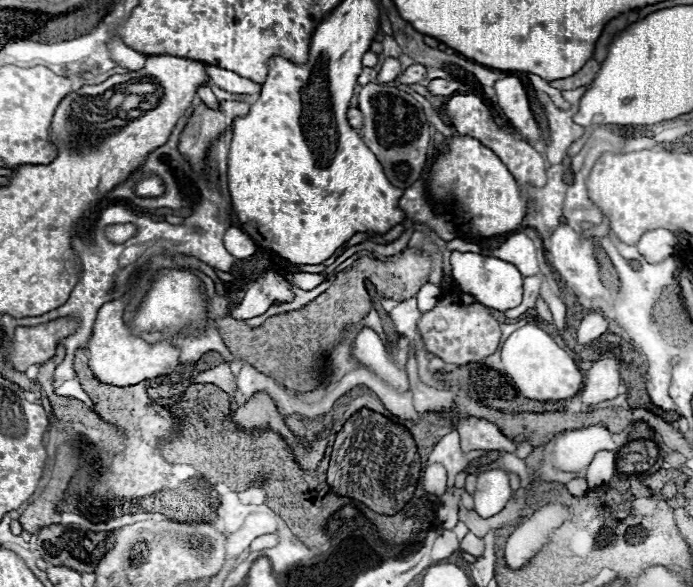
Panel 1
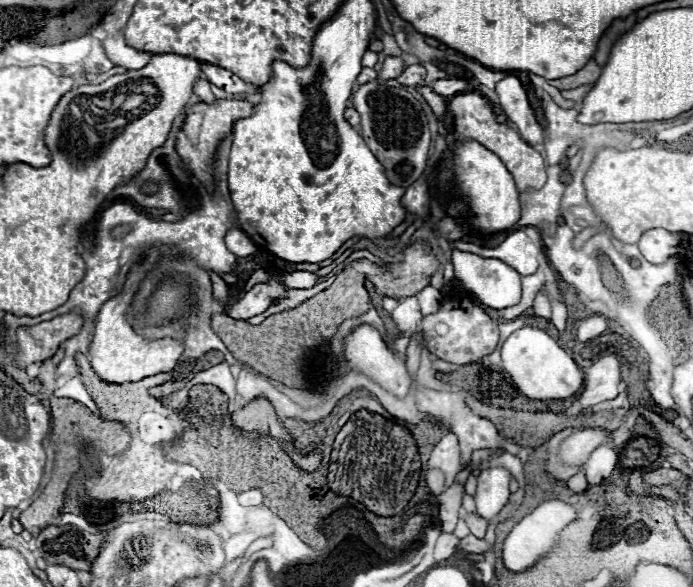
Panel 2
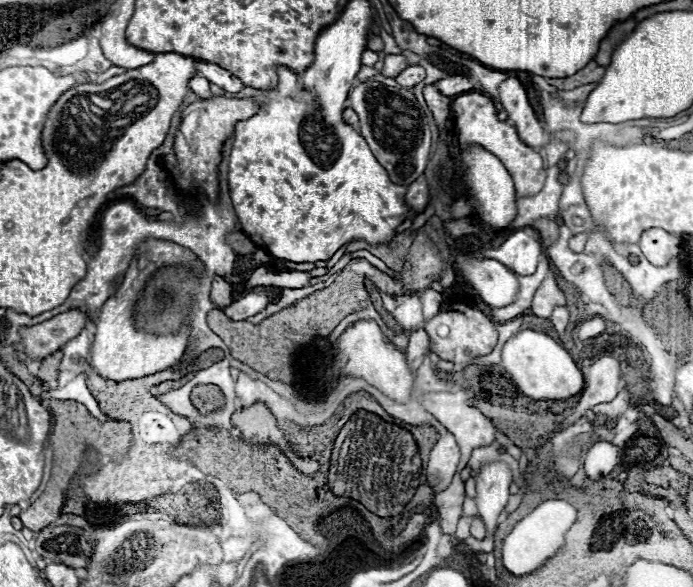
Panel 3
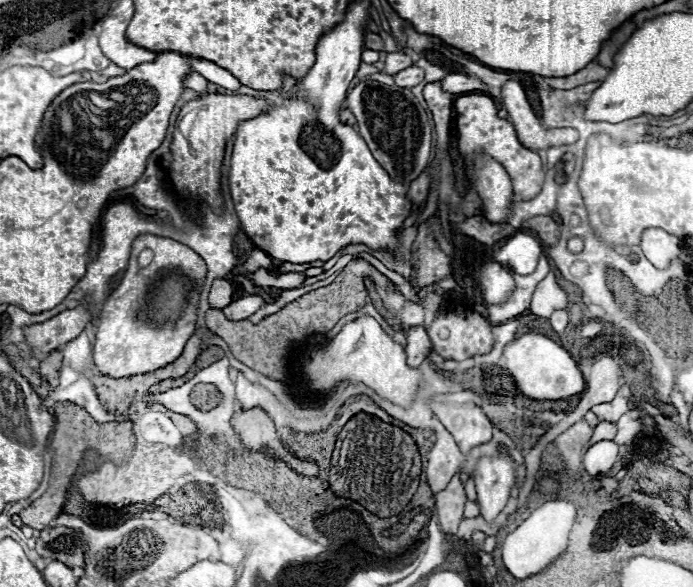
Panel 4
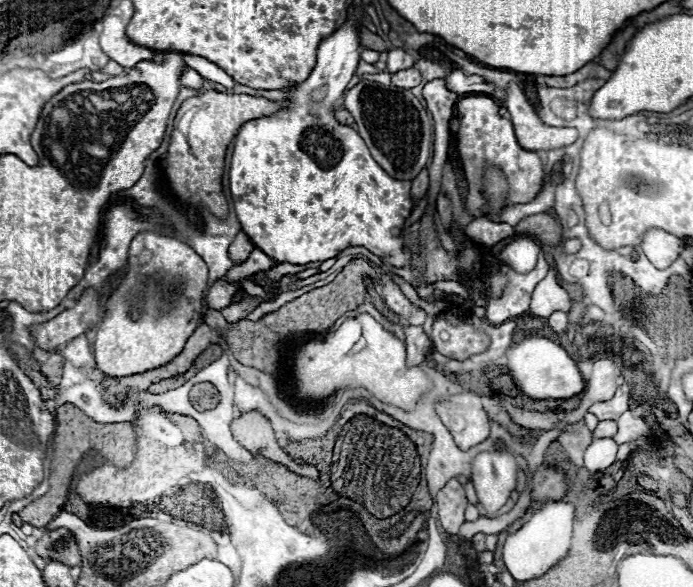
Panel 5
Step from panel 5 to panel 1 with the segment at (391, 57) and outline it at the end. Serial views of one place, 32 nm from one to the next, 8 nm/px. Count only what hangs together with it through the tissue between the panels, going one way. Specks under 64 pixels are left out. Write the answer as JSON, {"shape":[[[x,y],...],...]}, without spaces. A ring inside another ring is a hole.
{"shape":[[[386,58],[386,62],[382,64],[382,70],[378,72],[376,82],[378,82],[378,84],[388,84],[388,82],[392,82],[398,74],[400,74],[400,62],[398,62],[396,58]]]}

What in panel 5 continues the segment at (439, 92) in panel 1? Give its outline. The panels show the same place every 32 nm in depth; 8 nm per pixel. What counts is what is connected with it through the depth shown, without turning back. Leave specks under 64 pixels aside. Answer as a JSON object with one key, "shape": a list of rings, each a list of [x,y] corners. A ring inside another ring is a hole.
{"shape":[[[460,70],[446,76],[444,82],[446,82],[446,88],[450,88],[450,92],[456,92],[456,94],[472,94],[472,92],[490,94],[494,90],[494,86],[488,84],[484,78],[468,76],[468,74],[460,72]]]}

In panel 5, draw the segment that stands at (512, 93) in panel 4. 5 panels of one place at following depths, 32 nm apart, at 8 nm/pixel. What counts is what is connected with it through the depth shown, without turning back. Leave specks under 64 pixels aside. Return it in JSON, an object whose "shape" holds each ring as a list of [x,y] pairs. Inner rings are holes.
{"shape":[[[510,82],[506,88],[506,98],[504,104],[508,108],[510,120],[514,124],[516,138],[522,148],[538,152],[538,150],[552,150],[552,148],[562,148],[570,146],[578,138],[576,128],[552,128],[546,126],[532,106],[526,102],[522,88],[516,82]]]}

